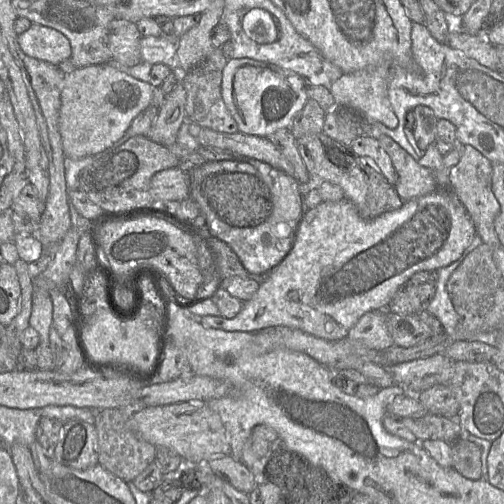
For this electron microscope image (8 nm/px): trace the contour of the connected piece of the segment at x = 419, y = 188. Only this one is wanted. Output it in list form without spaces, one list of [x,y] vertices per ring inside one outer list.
[[[378,135],[377,139],[392,161],[397,174],[394,189],[404,202],[439,188],[450,188],[449,169],[433,171],[422,167],[389,136]]]

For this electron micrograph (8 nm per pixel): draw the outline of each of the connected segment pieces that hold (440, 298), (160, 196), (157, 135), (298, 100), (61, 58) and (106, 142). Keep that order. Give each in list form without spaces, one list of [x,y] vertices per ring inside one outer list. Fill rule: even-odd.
[[[477,234],[457,261],[437,270],[438,278],[435,283],[436,291],[433,299],[427,306],[427,311],[433,316],[435,316],[441,323],[443,330],[453,337],[454,330],[459,323],[459,315],[455,311],[450,297],[447,293],[446,284],[449,277],[461,265],[461,263],[468,256],[468,254],[471,253],[482,243],[483,241],[481,237]]]
[[[179,167],[161,170],[151,178],[150,192],[157,202],[187,199],[190,197],[189,174]]]
[[[179,82],[170,93],[165,95],[165,101],[147,137],[165,146],[173,144],[186,117],[185,104],[186,90]]]
[[[252,58],[228,59],[223,69],[221,93],[226,107],[238,124],[238,130],[262,137],[290,127],[309,99],[306,80],[299,74]]]
[[[32,23],[28,30],[18,35],[17,39],[26,55],[67,70],[71,46],[69,39],[61,32]]]
[[[111,63],[91,64],[66,71],[61,90],[59,132],[66,158],[82,158],[110,149],[135,117],[151,104],[154,86]]]

